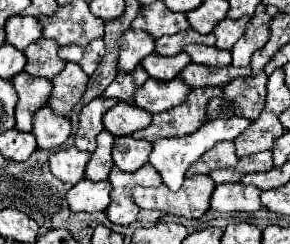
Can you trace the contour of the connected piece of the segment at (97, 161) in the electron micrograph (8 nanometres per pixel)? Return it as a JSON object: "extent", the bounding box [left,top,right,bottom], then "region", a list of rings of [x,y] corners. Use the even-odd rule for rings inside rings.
{"extent":[86,132,114,180],"region":[[[100,132],[98,134],[98,148],[96,152],[92,154],[90,162],[86,164],[86,178],[88,180],[108,180],[108,174],[114,166],[112,162],[112,156],[110,156],[110,150],[112,150],[112,142],[114,142],[114,136],[110,132]]]}

